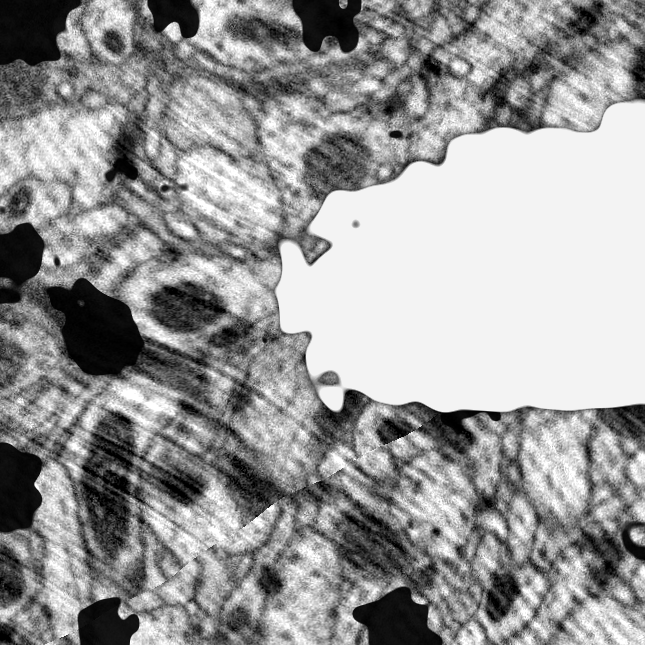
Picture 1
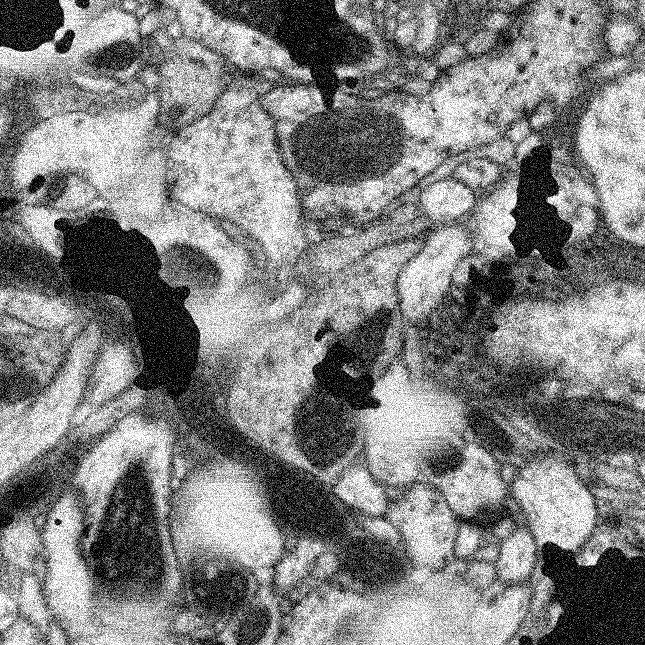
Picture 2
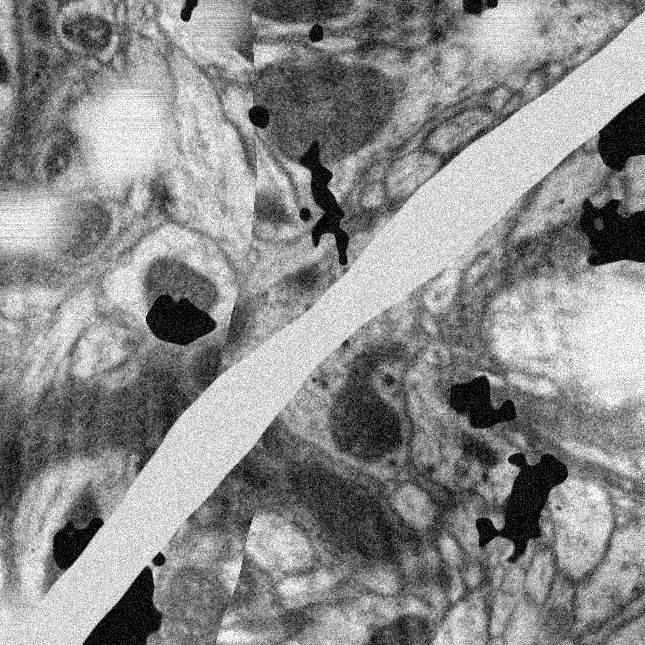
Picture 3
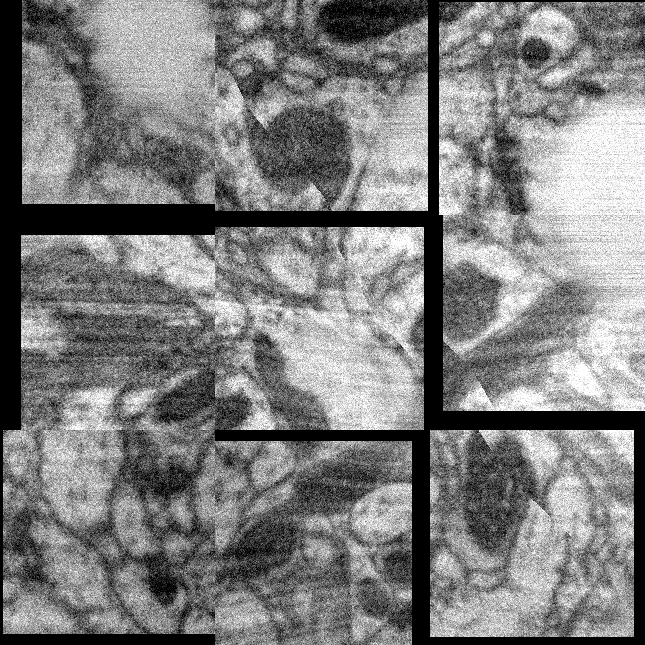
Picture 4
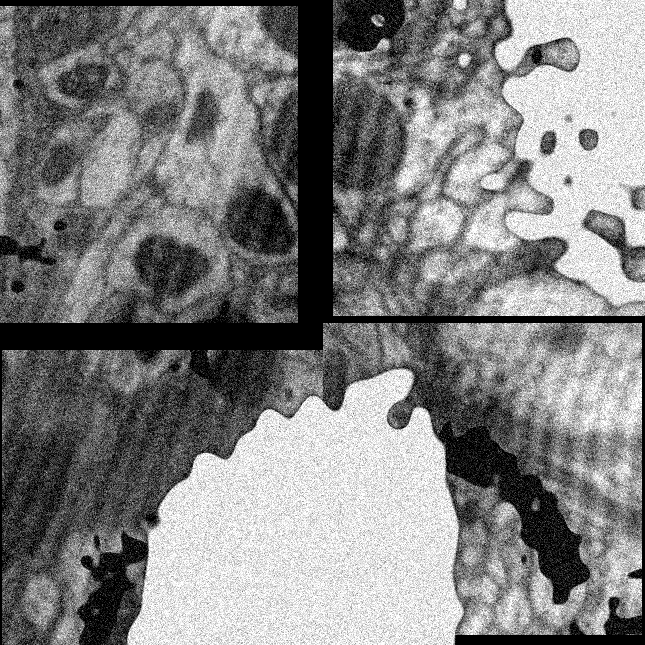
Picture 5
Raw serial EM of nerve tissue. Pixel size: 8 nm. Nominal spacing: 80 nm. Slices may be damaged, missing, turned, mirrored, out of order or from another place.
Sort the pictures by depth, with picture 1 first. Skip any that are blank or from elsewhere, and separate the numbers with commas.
1, 4, 2, 3, 5

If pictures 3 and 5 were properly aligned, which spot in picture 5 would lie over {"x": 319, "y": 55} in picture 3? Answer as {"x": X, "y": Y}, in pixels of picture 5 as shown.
{"x": 351, "y": 78}

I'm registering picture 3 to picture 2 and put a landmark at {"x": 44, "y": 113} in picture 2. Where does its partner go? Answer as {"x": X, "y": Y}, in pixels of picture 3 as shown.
{"x": 37, "y": 83}

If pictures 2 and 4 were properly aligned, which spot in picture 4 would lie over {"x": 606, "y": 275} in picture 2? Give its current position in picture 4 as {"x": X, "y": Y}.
{"x": 56, "y": 280}

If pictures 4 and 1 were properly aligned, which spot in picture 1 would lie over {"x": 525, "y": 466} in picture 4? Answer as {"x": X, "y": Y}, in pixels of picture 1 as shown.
{"x": 93, "y": 467}

